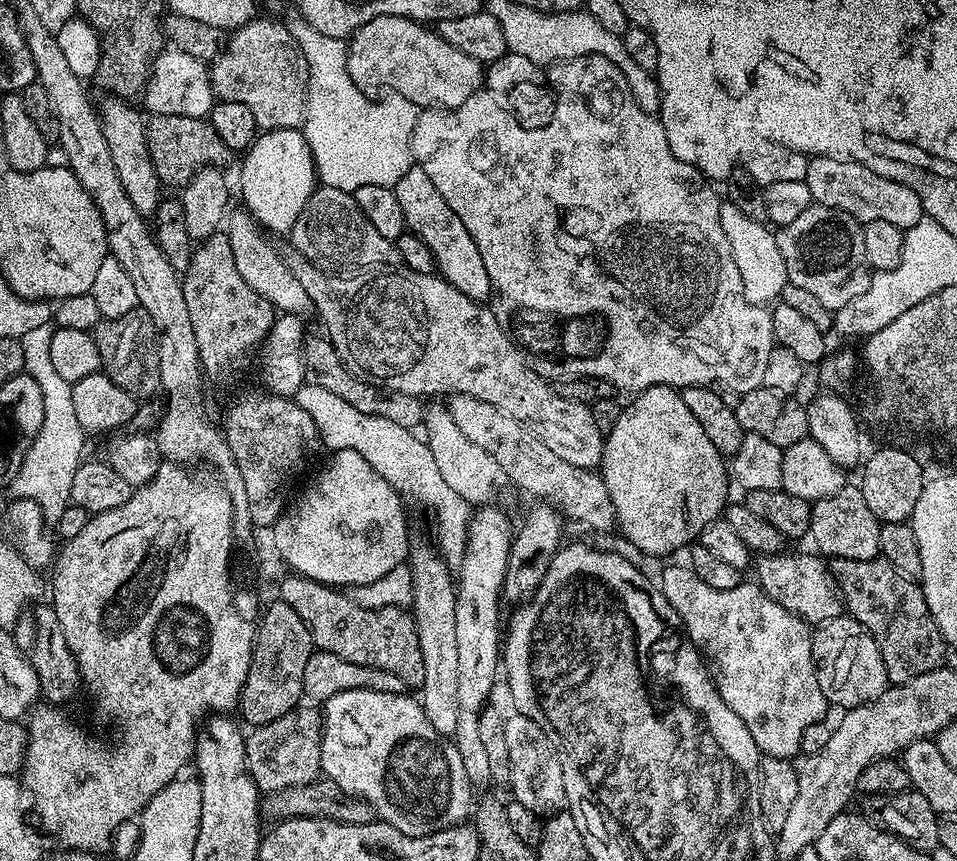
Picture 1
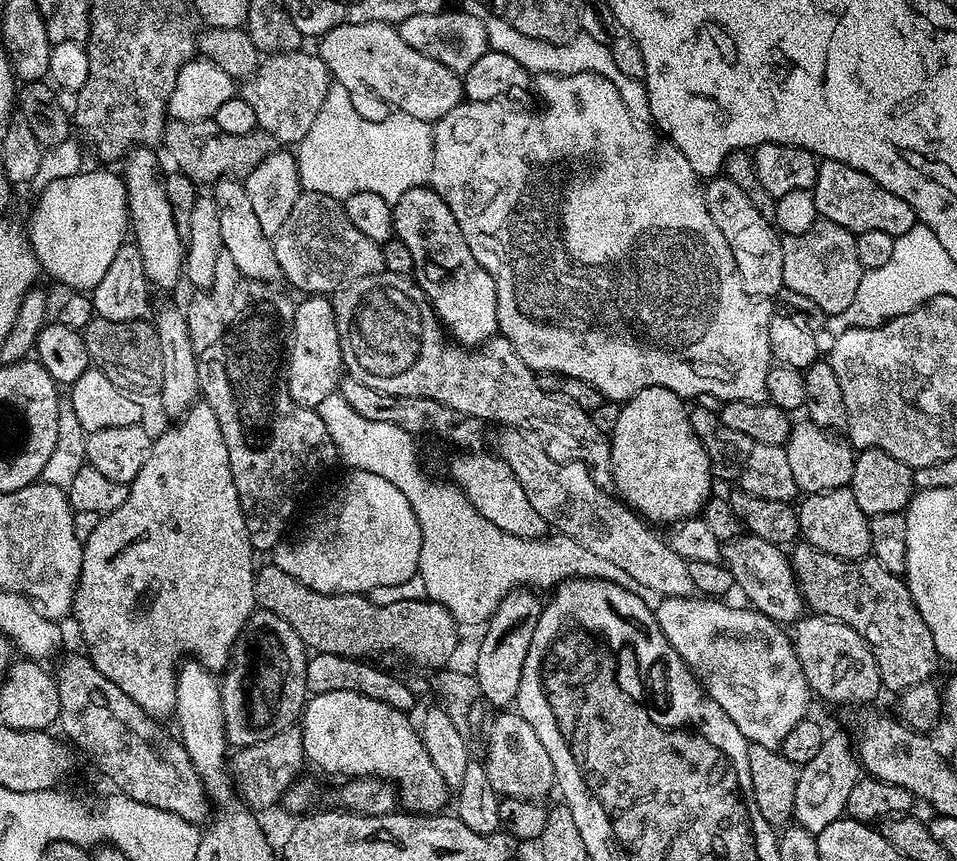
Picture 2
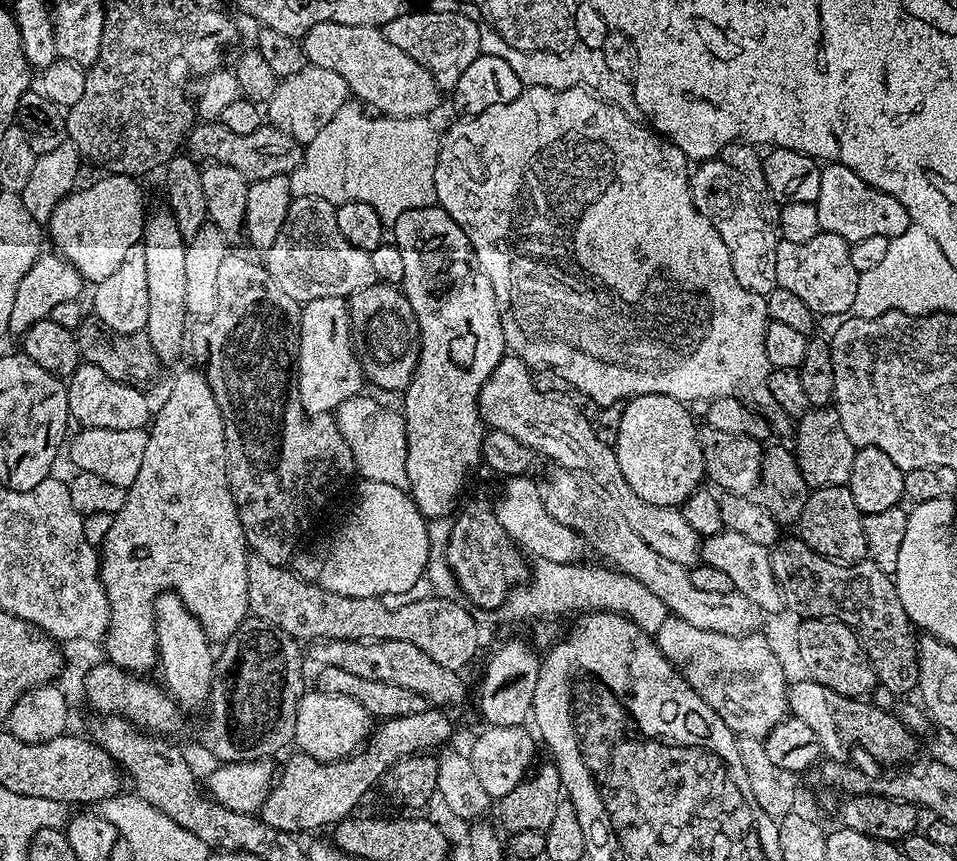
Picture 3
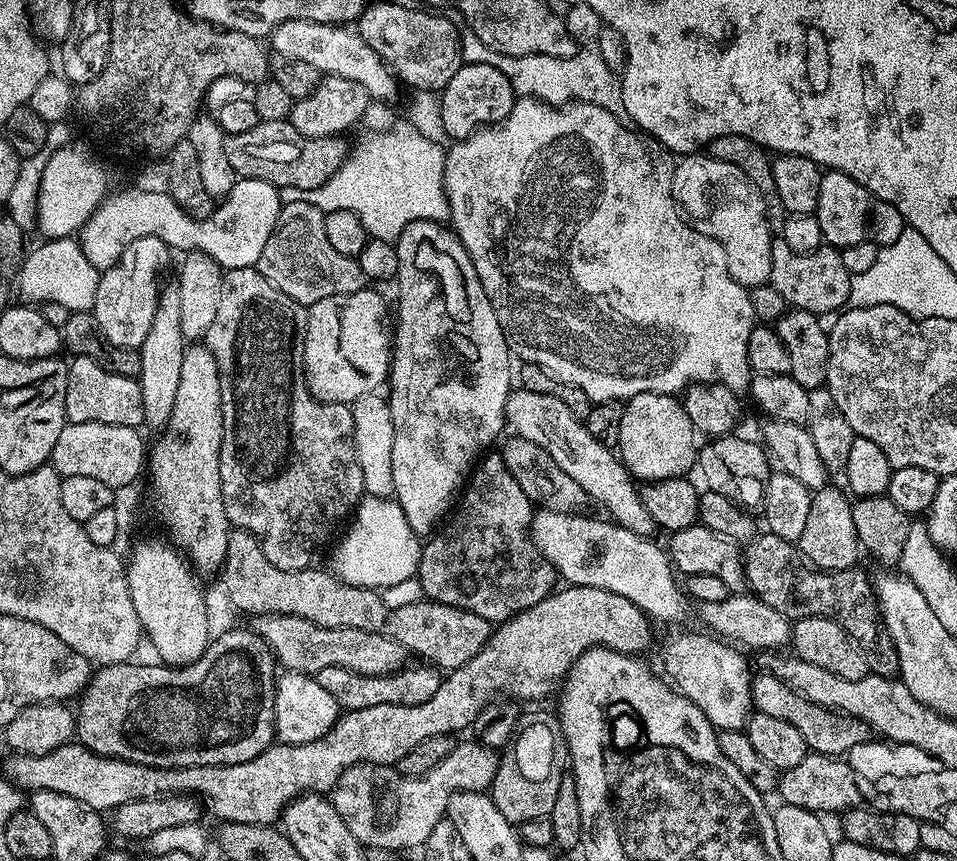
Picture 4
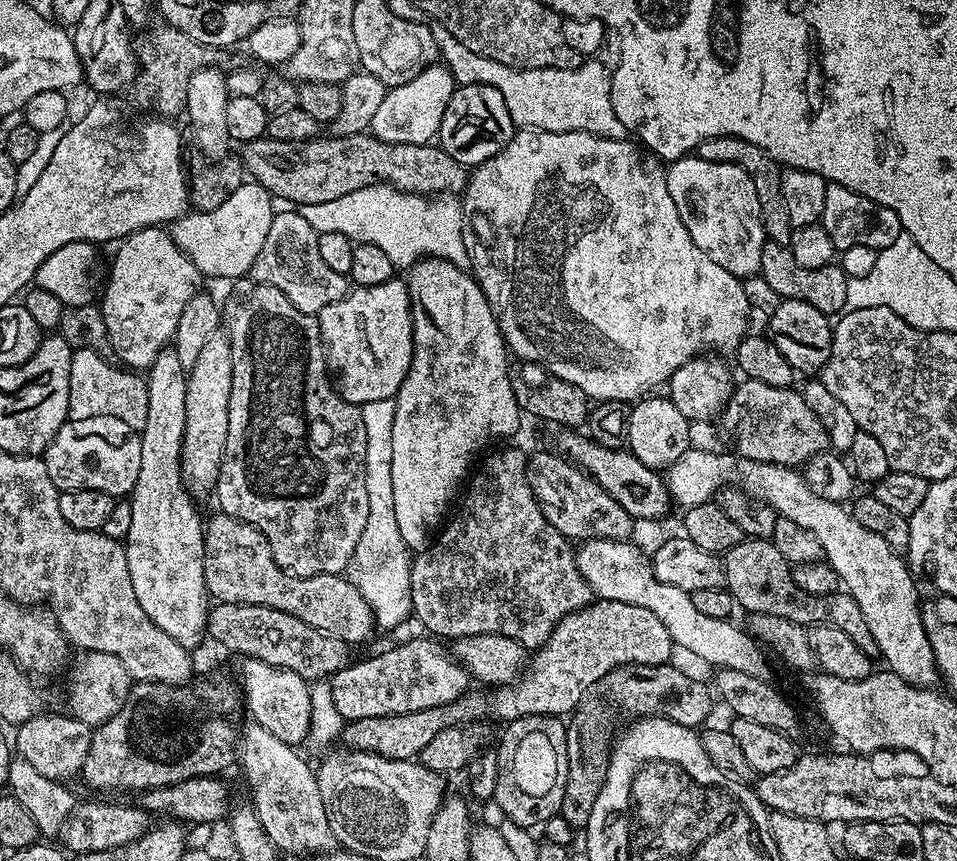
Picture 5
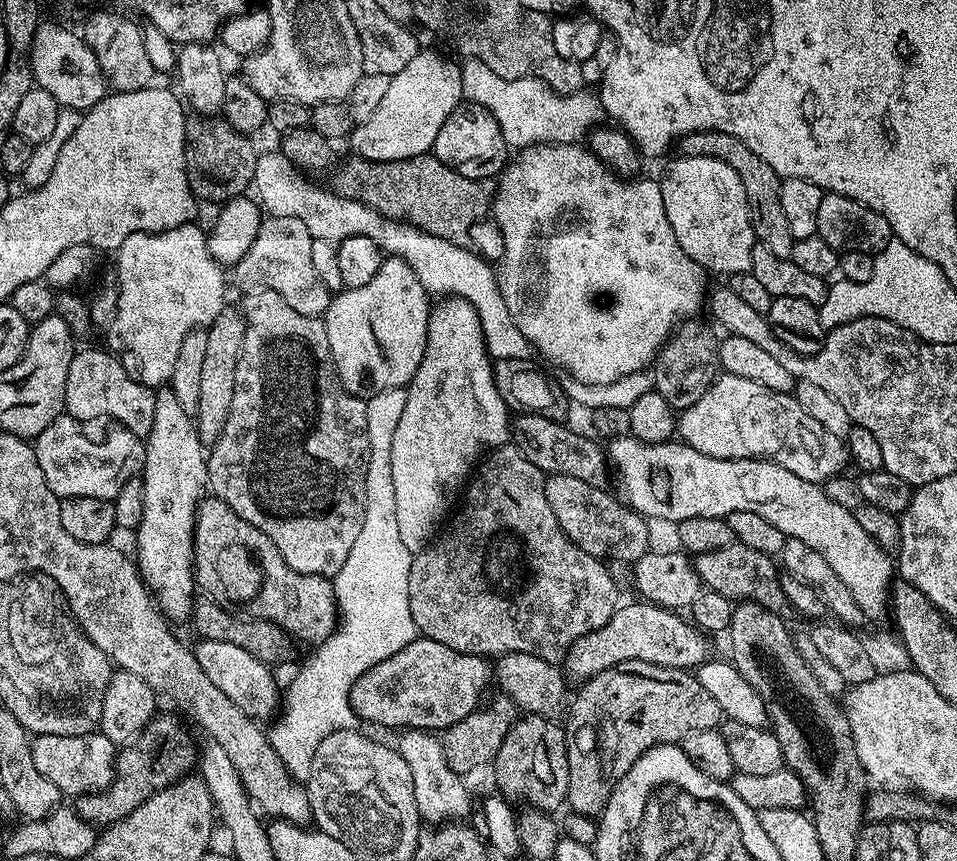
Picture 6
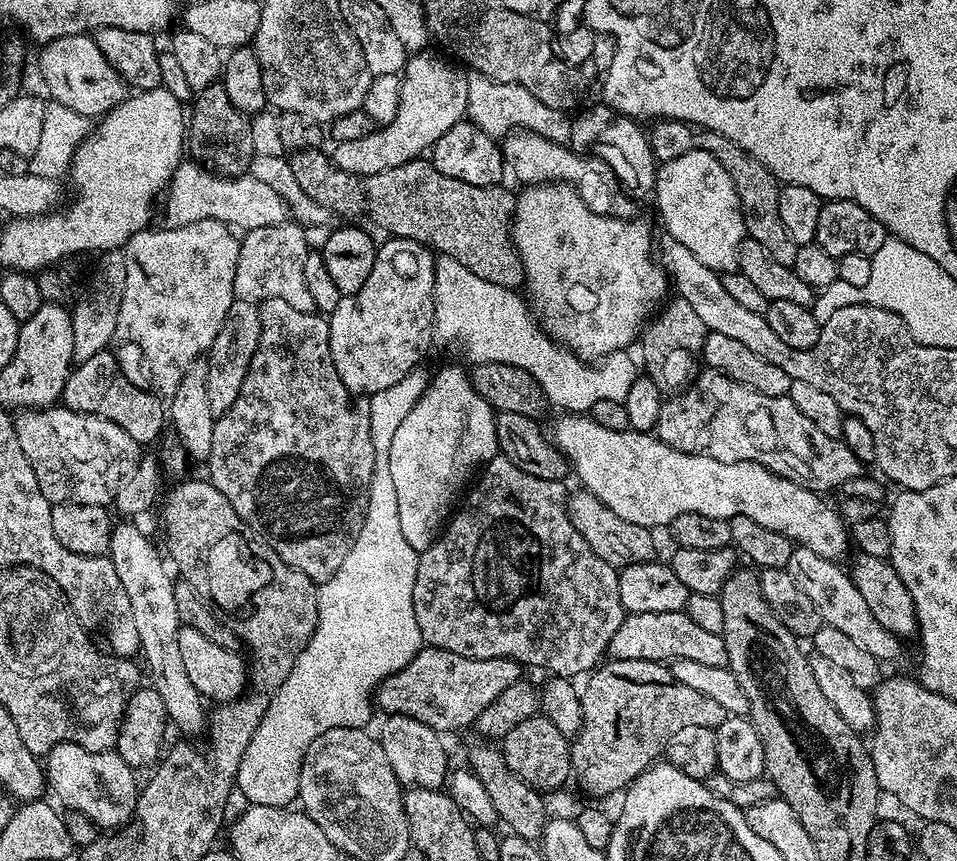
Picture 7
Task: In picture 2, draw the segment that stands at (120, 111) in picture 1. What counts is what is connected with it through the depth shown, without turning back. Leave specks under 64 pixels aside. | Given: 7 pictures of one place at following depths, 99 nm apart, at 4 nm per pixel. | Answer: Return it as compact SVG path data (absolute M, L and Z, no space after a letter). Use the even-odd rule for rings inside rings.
M149 148L132 149L122 161L122 179L128 195L130 236L142 254L142 266L149 285L153 289L172 288L182 280L186 244L178 238L178 226L170 210L170 201L166 198L165 173L160 172L161 157L156 157L154 153Z

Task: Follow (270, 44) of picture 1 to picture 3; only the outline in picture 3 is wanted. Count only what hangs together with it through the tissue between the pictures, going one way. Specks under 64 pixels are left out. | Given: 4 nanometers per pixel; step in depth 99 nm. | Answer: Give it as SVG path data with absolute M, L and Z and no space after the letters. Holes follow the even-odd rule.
M304 66L301 72L296 72L285 80L283 77L277 83L272 99L266 104L266 120L271 127L294 138L297 144L306 146L318 138L318 130L322 130L322 126L326 126L326 122L330 122L330 118L345 107L347 100L350 100L348 84L338 73L329 68Z

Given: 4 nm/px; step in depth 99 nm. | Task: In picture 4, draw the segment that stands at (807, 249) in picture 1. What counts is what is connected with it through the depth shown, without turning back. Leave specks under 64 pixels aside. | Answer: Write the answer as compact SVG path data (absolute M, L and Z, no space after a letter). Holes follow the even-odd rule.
M782 238L772 241L770 254L770 283L778 294L792 308L801 308L807 312L836 314L848 304L852 275L842 266L839 251L831 246L822 246L813 252L795 252L786 246Z

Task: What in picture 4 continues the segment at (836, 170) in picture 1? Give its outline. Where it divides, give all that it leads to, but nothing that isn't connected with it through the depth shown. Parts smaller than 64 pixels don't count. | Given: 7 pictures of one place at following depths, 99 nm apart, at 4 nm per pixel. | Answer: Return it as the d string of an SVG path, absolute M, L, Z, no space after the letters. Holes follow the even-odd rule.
M825 171L820 177L818 206L814 213L818 226L822 226L824 244L837 250L855 246L857 242L874 242L883 246L894 242L905 228L904 216L890 202L882 202L863 184L854 182L841 172Z

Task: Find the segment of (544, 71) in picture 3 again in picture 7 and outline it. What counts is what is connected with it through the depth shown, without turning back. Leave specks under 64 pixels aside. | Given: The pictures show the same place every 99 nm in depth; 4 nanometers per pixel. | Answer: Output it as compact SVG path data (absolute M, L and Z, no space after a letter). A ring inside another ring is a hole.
M481 72L467 73L466 98L468 99L467 119L478 125L485 134L493 138L503 138L513 130L533 132L555 144L567 145L571 138L573 121L565 113L546 106L530 90L517 84L503 84Z

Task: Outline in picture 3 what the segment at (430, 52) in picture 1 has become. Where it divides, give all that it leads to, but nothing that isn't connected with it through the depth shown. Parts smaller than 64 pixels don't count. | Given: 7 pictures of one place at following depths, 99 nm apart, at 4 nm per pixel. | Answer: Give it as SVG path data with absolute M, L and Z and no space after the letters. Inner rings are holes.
M322 22L302 37L307 63L317 68L329 68L348 84L349 93L378 108L390 118L427 117L440 104L441 89L436 87L430 70L426 70L410 54L402 54L384 37L379 27L363 24L346 26Z

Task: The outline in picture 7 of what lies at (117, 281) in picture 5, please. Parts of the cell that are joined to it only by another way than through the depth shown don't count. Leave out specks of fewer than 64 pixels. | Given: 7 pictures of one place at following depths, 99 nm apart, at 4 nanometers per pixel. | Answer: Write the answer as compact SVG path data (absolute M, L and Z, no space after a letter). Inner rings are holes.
M199 220L177 228L156 227L133 232L122 249L126 262L126 286L118 310L116 340L133 344L144 355L148 372L152 375L151 387L161 397L170 398L174 390L178 390L182 374L186 374L190 365L201 359L214 338L218 338L226 310L230 310L234 299L234 270L238 266L240 240L232 237L234 232L229 225L217 220Z

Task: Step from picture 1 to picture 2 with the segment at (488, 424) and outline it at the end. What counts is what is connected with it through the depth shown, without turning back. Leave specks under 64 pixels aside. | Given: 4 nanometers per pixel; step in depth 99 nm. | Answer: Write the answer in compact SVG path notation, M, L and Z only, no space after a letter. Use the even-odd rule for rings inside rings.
M504 428L501 433L496 440L500 447L499 457L510 466L510 470L526 490L526 498L530 498L530 506L534 506L534 510L542 514L549 529L586 546L586 550L598 554L598 558L614 562L614 566L630 574L633 585L654 590L657 597L691 596L696 592L690 578L688 561L683 560L668 545L663 535L655 536L651 532L653 529L623 500L611 491L601 490L586 465L569 464L550 458L550 454L546 454L539 443L533 442L517 429Z

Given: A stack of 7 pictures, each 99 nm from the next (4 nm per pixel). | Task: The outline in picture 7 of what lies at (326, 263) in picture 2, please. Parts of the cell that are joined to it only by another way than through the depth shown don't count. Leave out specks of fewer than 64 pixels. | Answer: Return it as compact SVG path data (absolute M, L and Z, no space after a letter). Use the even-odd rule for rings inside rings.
M296 222L278 226L258 226L258 230L243 233L238 250L238 266L234 270L234 297L259 305L262 300L282 298L294 310L311 312L314 298L306 287L306 258L310 251L305 229Z

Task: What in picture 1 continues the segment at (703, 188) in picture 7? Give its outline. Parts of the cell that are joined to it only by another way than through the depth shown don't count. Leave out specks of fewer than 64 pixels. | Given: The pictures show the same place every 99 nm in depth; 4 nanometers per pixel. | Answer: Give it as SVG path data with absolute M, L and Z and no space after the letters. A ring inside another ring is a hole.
M730 202L721 203L720 221L722 234L726 234L726 242L730 242L734 262L738 265L738 274L742 274L744 297L752 304L765 306L779 301L782 290L789 282L786 262L782 262L782 250L778 250L776 232L765 221L750 218L750 214L742 214L742 210Z

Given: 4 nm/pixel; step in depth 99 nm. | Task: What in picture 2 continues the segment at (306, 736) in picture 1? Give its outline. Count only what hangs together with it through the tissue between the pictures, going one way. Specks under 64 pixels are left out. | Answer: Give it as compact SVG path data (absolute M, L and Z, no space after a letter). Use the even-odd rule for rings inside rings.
M296 726L274 734L274 738L266 738L254 746L239 749L230 760L230 775L240 793L240 799L253 810L279 805L285 792L303 773L300 772L303 768L306 768L304 743L300 728Z

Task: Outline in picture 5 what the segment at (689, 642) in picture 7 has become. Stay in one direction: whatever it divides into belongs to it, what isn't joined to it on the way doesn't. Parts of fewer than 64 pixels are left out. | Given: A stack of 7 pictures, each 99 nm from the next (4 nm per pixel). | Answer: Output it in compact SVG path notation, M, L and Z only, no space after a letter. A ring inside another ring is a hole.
M597 599L586 608L566 614L556 623L547 642L531 653L526 667L519 677L510 684L502 684L491 689L488 697L479 696L475 690L469 691L449 704L440 704L430 710L417 709L414 712L403 712L393 716L378 718L358 718L347 721L342 733L342 744L353 752L373 752L391 760L416 760L422 749L436 735L442 734L455 724L471 724L484 718L489 712L496 720L511 722L523 716L559 716L567 717L585 703L588 691L595 689L607 672L621 668L627 664L666 664L673 659L674 645L670 638L670 630L662 626L662 622L650 610L642 610L642 606L630 606L630 602L614 602Z

